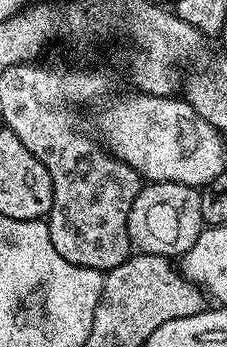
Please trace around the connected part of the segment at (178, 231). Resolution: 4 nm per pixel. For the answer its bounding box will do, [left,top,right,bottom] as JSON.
[127,182,202,256]

